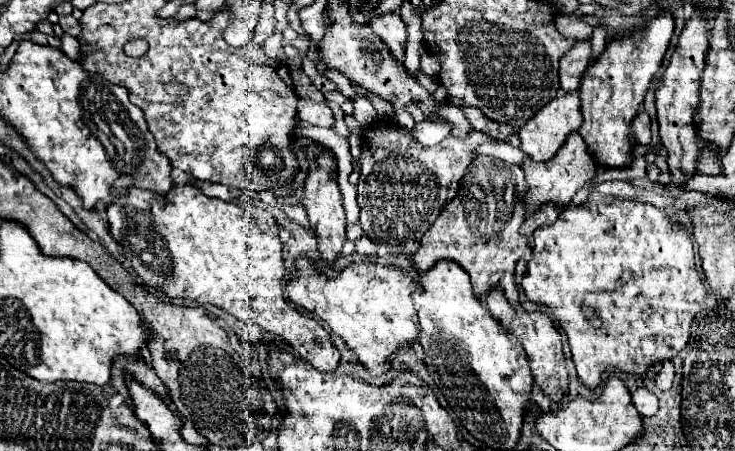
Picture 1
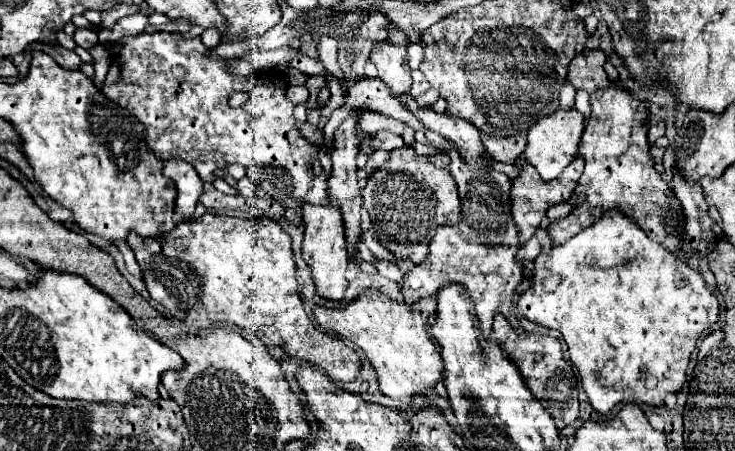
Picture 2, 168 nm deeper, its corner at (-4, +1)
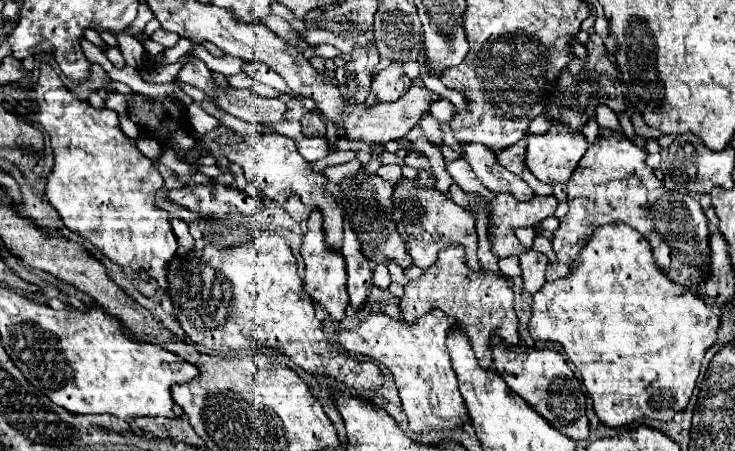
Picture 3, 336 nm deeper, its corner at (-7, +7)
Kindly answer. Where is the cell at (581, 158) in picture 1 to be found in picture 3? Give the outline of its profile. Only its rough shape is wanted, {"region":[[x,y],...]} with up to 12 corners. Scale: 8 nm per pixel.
{"region":[[509,193],[491,201],[489,237],[497,257],[525,251],[517,227],[535,227],[555,213],[555,195],[517,201]]}

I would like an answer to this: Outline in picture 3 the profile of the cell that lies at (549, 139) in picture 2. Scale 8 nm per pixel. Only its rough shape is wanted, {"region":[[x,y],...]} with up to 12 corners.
{"region":[[567,123],[527,137],[525,165],[543,183],[565,183],[587,151]]}

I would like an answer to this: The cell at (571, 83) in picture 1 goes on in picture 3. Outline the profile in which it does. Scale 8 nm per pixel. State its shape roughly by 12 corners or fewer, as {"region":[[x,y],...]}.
{"region":[[543,113],[529,125],[529,133],[545,133],[553,121]]}

